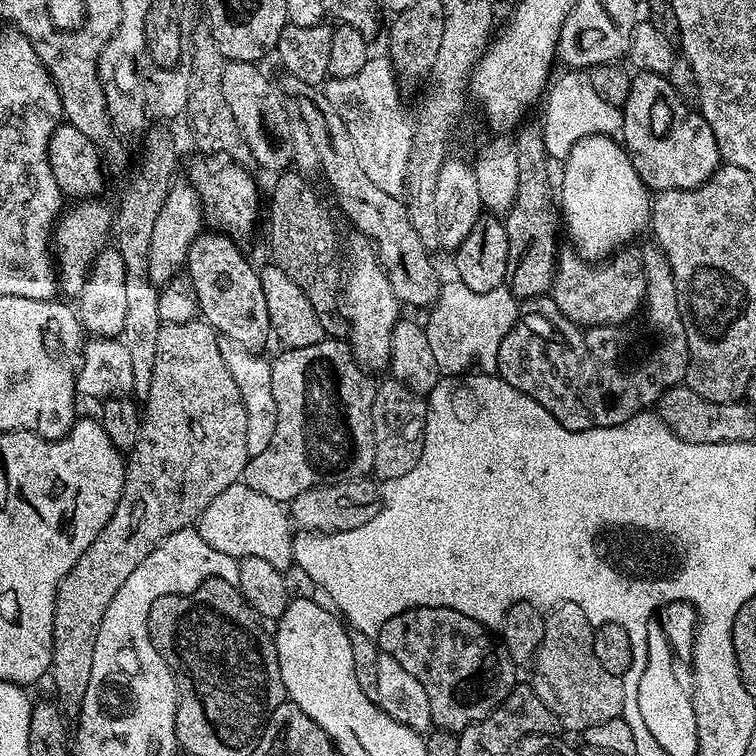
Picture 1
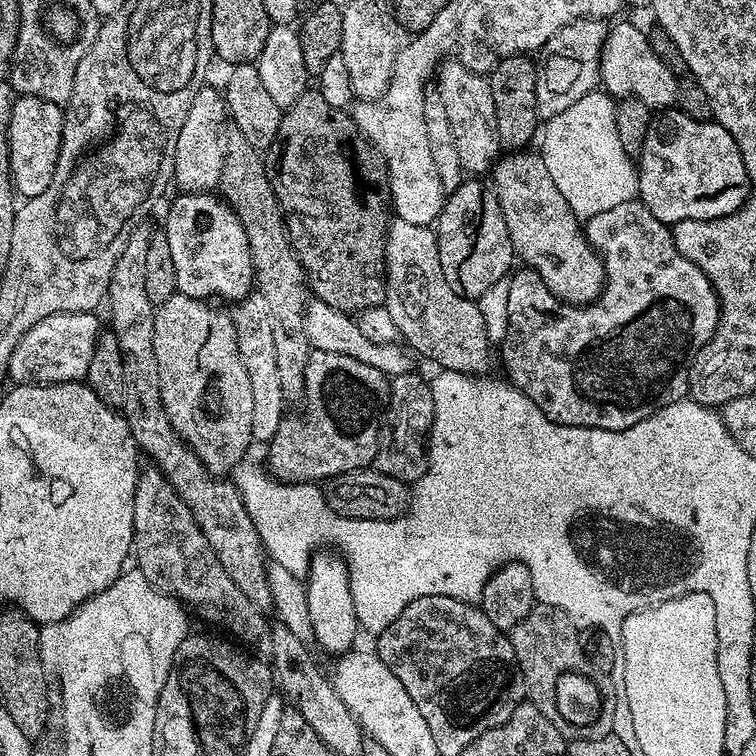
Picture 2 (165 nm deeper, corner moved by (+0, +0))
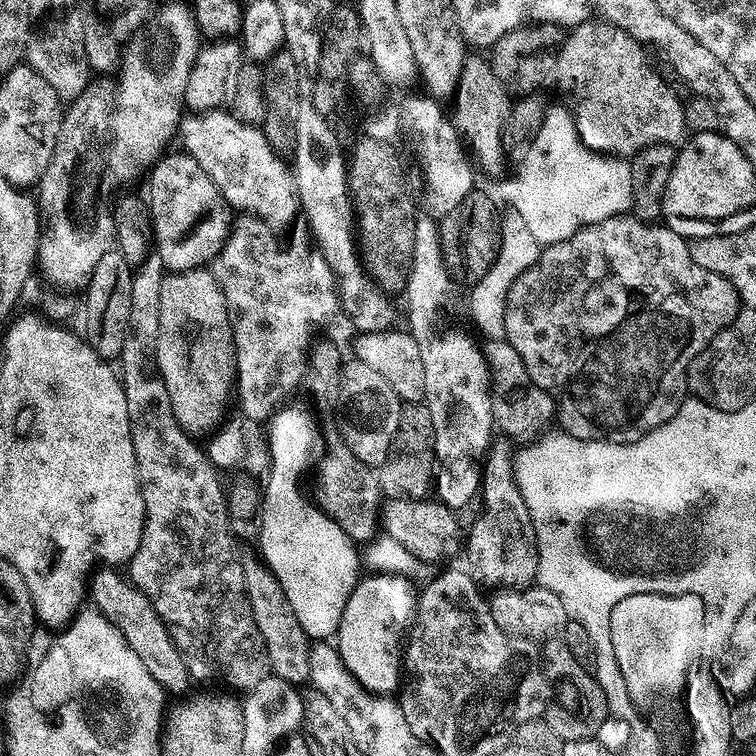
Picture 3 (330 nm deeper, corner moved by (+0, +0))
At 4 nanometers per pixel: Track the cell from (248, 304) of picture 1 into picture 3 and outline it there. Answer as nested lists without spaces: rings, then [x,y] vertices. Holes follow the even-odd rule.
[[[172,150],[161,156],[147,180],[146,204],[150,209],[154,252],[160,255],[159,263],[169,273],[211,265],[228,241],[234,216],[210,174],[187,152]]]

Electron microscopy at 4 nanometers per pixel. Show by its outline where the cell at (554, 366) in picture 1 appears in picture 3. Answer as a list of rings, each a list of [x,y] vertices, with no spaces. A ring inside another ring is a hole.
[[[635,214],[611,216],[597,224],[587,224],[570,238],[557,244],[549,244],[541,251],[537,261],[521,273],[510,286],[505,308],[504,339],[518,350],[518,358],[534,378],[542,390],[552,395],[554,416],[559,427],[579,440],[607,440],[610,444],[629,444],[670,422],[674,414],[684,405],[688,391],[688,367],[694,362],[701,350],[711,342],[718,333],[735,320],[740,313],[740,295],[725,276],[714,274],[714,270],[706,270],[706,266],[698,266],[694,258],[690,258],[689,241],[663,223],[649,222]]]

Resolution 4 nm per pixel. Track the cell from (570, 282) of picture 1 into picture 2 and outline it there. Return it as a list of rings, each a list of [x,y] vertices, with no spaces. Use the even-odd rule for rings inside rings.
[[[512,150],[501,155],[490,173],[490,184],[502,206],[519,263],[536,272],[557,300],[573,306],[593,304],[604,288],[604,261],[589,244],[581,221],[566,206],[566,198],[558,194],[539,151]]]

